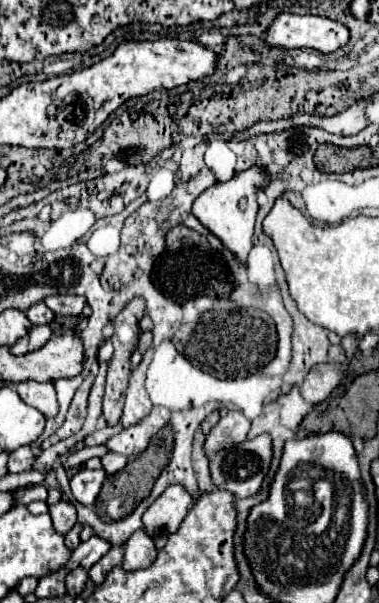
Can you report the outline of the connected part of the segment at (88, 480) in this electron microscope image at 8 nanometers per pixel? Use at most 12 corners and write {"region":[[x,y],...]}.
{"region":[[81,470],[71,478],[73,496],[91,506],[107,472]]}

